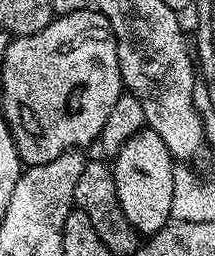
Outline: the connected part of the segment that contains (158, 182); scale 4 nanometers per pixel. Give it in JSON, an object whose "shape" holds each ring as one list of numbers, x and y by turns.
{"shape":[[144,129,140,130,135,136,131,136,131,140,127,140,127,144,123,144,120,150,117,151,115,157,112,159,111,162,111,169,113,171,113,179,115,180,115,188,117,189,117,199,119,200,119,204,121,205,121,211,123,212,123,216,126,220,136,228,138,235,141,236,152,236,157,234,163,229,164,226,169,225,173,214,172,214,172,194,175,192,175,180,176,180,176,173,175,168,175,159,173,157,172,152,169,151,167,148,167,144,163,142,163,140,158,136,155,131,151,129]]}

